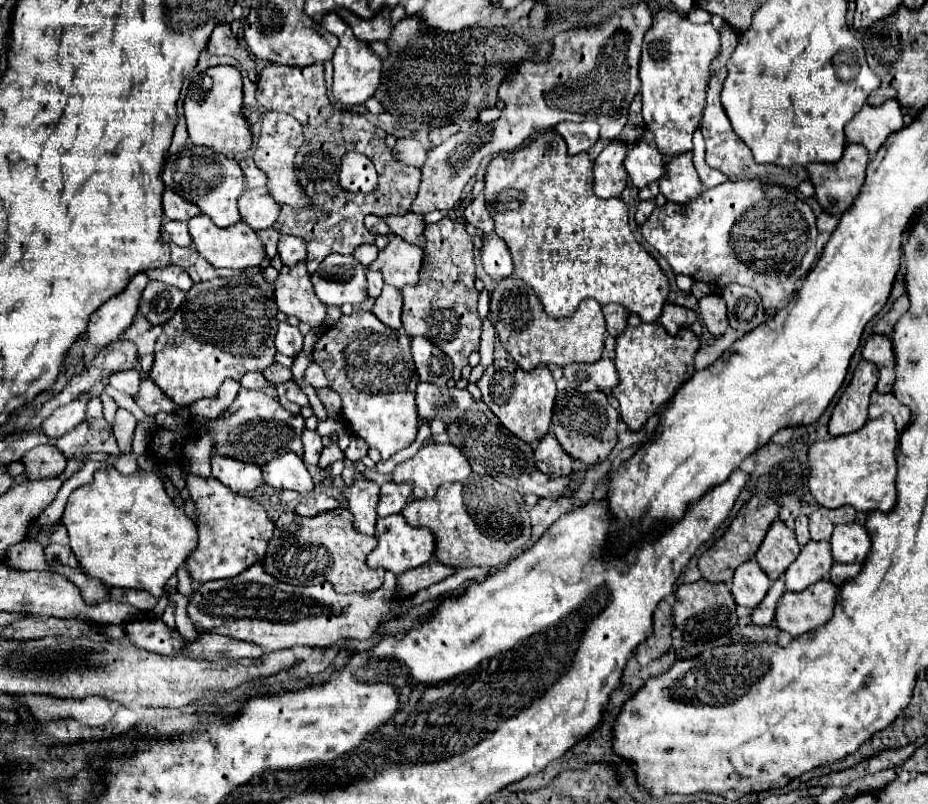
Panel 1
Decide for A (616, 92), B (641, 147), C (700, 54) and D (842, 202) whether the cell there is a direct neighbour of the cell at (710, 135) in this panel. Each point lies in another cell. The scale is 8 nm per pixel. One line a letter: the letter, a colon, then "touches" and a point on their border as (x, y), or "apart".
A: apart
B: apart
C: touches (705, 100)
D: touches (808, 173)

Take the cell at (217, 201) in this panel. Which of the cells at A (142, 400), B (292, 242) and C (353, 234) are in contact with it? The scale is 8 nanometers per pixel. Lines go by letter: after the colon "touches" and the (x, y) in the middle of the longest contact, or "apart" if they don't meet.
A: apart
B: apart
C: apart

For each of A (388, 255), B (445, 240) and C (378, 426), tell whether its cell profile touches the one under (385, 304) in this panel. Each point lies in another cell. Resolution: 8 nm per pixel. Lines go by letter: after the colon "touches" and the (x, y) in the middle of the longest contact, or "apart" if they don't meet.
A: touches (392, 286)
B: touches (401, 309)
C: touches (384, 323)

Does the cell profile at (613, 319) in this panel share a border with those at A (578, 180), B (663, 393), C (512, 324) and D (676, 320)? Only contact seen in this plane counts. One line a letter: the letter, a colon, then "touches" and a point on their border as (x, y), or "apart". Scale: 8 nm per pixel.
A: touches (619, 304)
B: touches (625, 327)
C: touches (605, 320)
D: apart

